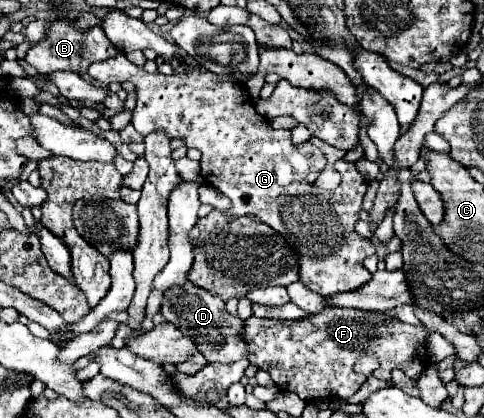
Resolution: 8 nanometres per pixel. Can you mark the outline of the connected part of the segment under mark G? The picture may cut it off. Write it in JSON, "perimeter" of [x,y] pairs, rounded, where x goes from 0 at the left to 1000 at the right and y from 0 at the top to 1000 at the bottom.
{"perimeter":[[[256,127],[244,136],[219,141],[211,151],[190,151],[182,160],[182,179],[198,189],[202,199],[256,199],[269,194],[281,208],[285,246],[273,275],[273,299],[289,323],[306,323],[310,313],[339,313],[351,323],[351,333],[376,333],[384,352],[401,352],[417,366],[413,400],[417,400],[417,428],[421,438],[438,443],[446,457],[475,471],[479,495],[467,505],[479,524],[500,514],[525,514],[541,533],[558,538],[566,553],[574,553],[620,610],[620,672],[640,687],[645,696],[682,711],[694,701],[731,696],[748,682],[756,682],[769,667],[769,653],[756,648],[748,634],[748,620],[756,610],[773,610],[773,586],[731,557],[731,538],[740,533],[740,510],[748,505],[748,476],[756,462],[756,428],[736,409],[731,390],[694,385],[694,404],[707,419],[707,438],[694,457],[669,457],[653,447],[653,428],[661,409],[674,395],[669,366],[649,352],[640,337],[607,347],[603,323],[591,309],[562,309],[558,294],[529,270],[521,251],[521,232],[512,227],[504,199],[479,194],[471,179],[446,179],[434,175],[421,160],[393,160],[384,146],[368,146],[368,160],[360,160],[355,179],[335,175],[302,175],[298,165],[281,160],[260,141]]]}

